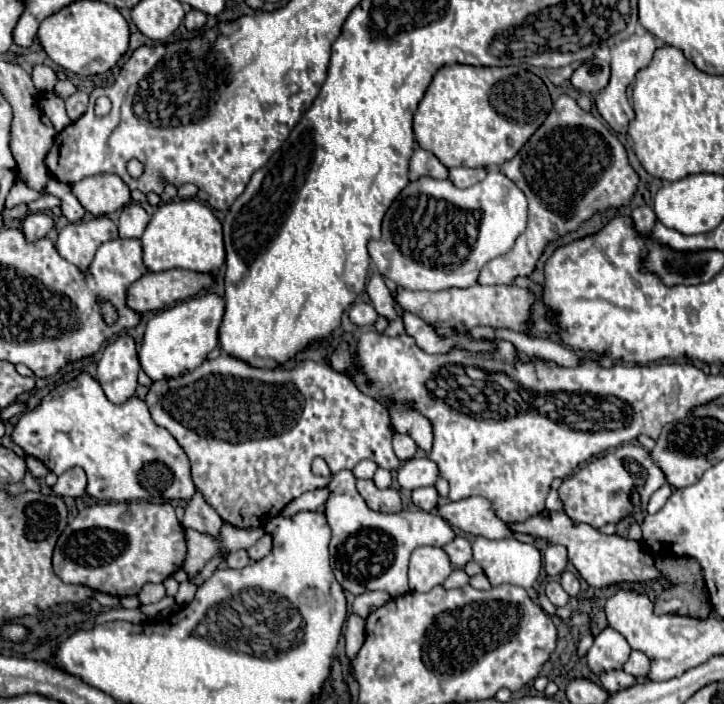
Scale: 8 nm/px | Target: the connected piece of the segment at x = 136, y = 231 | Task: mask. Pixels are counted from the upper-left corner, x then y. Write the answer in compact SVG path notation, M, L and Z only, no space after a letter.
M131 202L131 204L127 204L121 210L121 216L119 216L119 236L121 238L141 238L147 222L149 222L147 212L139 204Z

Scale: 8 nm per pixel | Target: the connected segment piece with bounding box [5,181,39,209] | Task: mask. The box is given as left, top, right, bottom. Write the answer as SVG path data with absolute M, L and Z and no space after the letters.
M16 181L6 198L5 207L10 209L22 203L29 204L31 200L35 200L37 196L39 196L37 192L29 190L21 181Z

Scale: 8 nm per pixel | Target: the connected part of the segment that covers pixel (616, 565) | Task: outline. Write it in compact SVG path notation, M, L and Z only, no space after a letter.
M541 512L525 522L511 522L509 528L513 532L529 534L533 538L547 540L549 544L559 544L567 548L567 558L569 562L577 568L581 578L593 586L593 588L603 588L609 584L617 582L649 582L649 580L661 580L659 572L653 564L653 558L649 552L645 552L641 542L633 542L627 538L621 538L617 534L607 536L601 534L599 530L591 528L589 524L579 524L575 526L571 518L565 512Z

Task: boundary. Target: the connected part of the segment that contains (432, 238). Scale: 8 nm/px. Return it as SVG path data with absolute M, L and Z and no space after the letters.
M489 170L485 180L481 180L479 184L471 186L471 188L455 188L449 180L435 180L435 178L421 178L419 182L409 182L407 188L395 198L395 202L391 204L391 208L387 210L385 218L383 218L383 236L379 240L371 240L369 242L369 256L375 262L377 270L381 272L381 276L391 278L395 284L409 288L409 290L443 290L443 288L467 288L467 286L475 286L477 284L477 276L481 272L481 268L495 256L505 254L517 240L517 236L525 230L527 224L527 198L525 194L517 188L515 182L511 182L505 174L501 174L499 170Z

